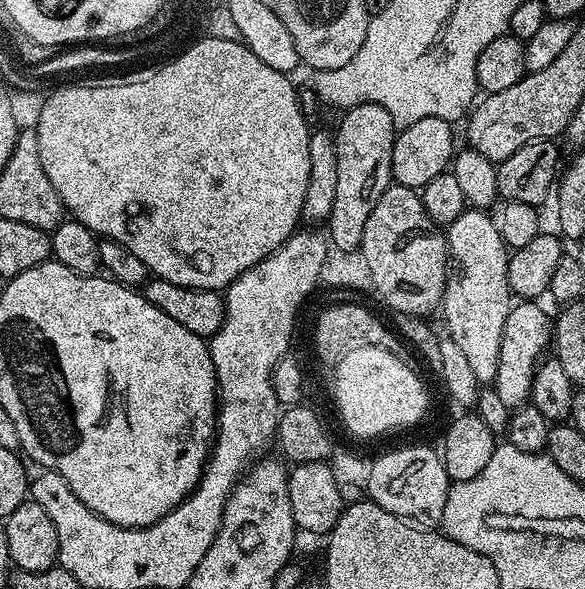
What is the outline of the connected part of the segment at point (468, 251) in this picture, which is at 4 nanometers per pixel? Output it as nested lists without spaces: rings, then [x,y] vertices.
[[[467,210],[456,218],[444,232],[446,237],[446,254],[448,267],[446,269],[446,289],[442,295],[440,313],[446,319],[445,335],[460,346],[460,351],[466,355],[467,361],[476,374],[479,385],[493,385],[496,378],[496,366],[500,366],[500,338],[504,334],[504,321],[512,307],[512,293],[508,282],[508,262],[510,252],[506,243],[500,238],[498,225],[493,219],[486,217],[487,213],[482,210]]]

